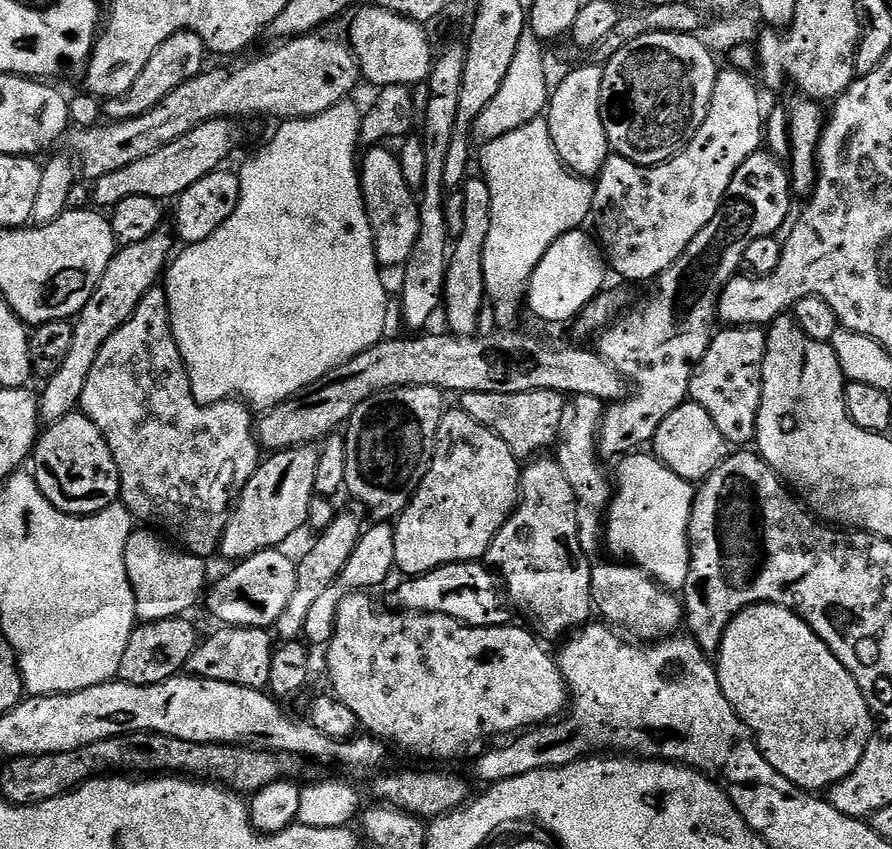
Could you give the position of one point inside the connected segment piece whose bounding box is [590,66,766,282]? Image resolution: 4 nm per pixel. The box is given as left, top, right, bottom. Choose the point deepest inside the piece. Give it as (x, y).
(645, 215)

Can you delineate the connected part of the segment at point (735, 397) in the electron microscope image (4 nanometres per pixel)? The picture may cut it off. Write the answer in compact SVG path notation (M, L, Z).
M724 326L721 329L713 335L706 354L702 354L702 362L698 362L690 378L688 394L691 403L702 406L702 410L714 418L714 426L718 426L729 445L748 446L756 439L768 338L760 326Z

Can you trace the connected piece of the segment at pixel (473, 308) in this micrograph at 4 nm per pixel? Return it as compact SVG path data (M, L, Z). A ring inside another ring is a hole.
M468 178L462 185L464 193L464 218L462 234L455 237L450 252L448 273L444 283L442 312L448 315L448 324L457 336L477 335L480 324L480 311L486 303L483 274L483 247L490 231L490 187L484 178Z

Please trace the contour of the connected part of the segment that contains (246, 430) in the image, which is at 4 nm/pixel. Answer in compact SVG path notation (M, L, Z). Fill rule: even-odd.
M157 286L149 290L130 319L118 331L110 334L108 341L98 350L98 358L94 358L94 366L90 366L90 374L86 378L86 384L82 390L79 411L88 416L90 422L94 422L94 426L98 426L98 430L102 430L102 438L106 438L106 446L110 446L110 454L114 454L114 462L118 466L120 475L120 500L128 509L129 516L135 518L139 523L141 520L144 523L141 525L151 526L153 529L161 528L161 530L156 530L163 533L169 541L179 545L185 552L191 552L192 555L201 558L209 558L208 556L212 555L215 557L224 527L227 526L228 517L234 508L234 497L244 489L246 482L250 482L250 478L255 474L256 467L262 462L262 449L254 431L253 409L243 399L233 398L217 404L199 404L194 398L194 394L190 390L190 378L184 369L184 359L172 333L172 317L168 315L168 292L162 288Z

